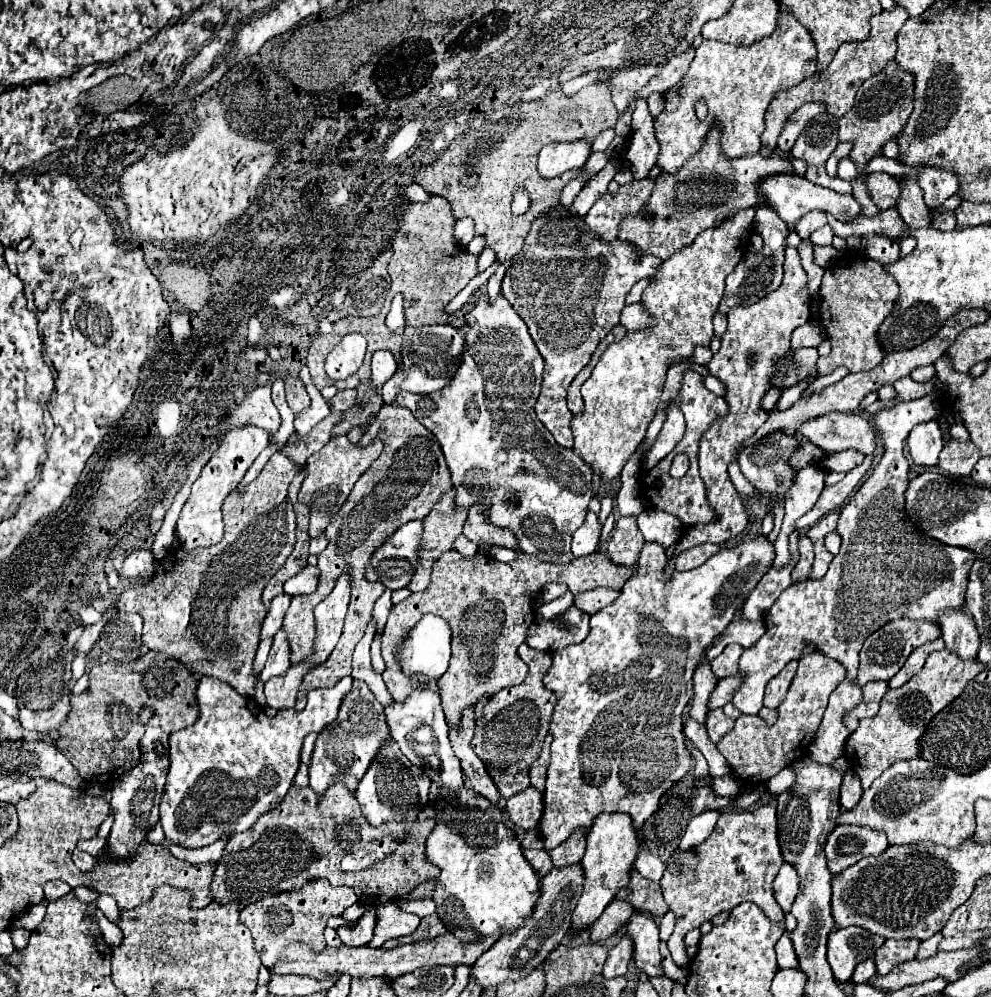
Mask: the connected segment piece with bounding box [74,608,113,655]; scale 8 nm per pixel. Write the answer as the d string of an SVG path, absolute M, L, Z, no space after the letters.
M111 608L104 614L103 618L99 622L93 625L87 625L85 627L80 640L78 640L74 646L76 655L79 653L88 654L91 649L98 643L100 634L106 624L109 614L112 611L113 609Z

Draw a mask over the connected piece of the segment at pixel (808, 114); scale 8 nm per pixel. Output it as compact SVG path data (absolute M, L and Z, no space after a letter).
M812 102L812 104L804 104L800 110L796 110L796 114L792 114L792 120L788 120L788 126L784 128L784 134L780 134L780 152L788 152L796 138L802 134L802 130L808 126L808 122L826 112L826 104L824 102Z

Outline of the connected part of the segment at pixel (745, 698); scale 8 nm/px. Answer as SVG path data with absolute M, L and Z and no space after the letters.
M924 396L918 400L898 402L892 408L878 410L874 414L874 428L882 438L884 444L884 456L878 462L878 466L872 470L870 478L862 484L862 488L850 498L850 502L842 508L840 520L838 520L838 534L842 536L842 548L838 556L834 556L828 572L820 580L802 580L792 586L788 586L780 598L774 602L774 606L768 610L764 622L766 622L766 634L748 650L744 650L740 658L740 672L746 676L742 688L734 694L732 704L742 714L758 714L762 708L764 688L770 678L774 678L790 660L798 660L802 654L802 646L806 640L816 644L816 648L830 658L842 662L848 670L846 680L830 694L828 708L824 712L820 730L816 732L814 744L808 748L810 758L820 764L832 764L838 756L842 756L844 744L850 736L850 732L842 726L842 714L852 710L856 702L860 702L862 690L858 686L852 686L852 678L856 676L858 668L858 652L864 644L864 640L876 632L876 628L882 628L884 624L896 620L896 618L914 618L914 620L928 620L938 624L940 612L944 610L962 610L966 600L966 586L968 586L968 574L974 564L974 552L960 546L948 546L942 544L930 536L926 536L922 530L918 530L904 510L904 490L908 486L908 460L904 456L904 440L908 438L910 430L926 420L940 416L940 402L938 396Z

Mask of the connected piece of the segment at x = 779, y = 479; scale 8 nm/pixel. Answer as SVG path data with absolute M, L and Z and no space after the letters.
M776 430L774 434L760 438L756 444L746 446L740 452L738 464L740 464L742 474L756 486L756 490L760 490L770 500L770 506L776 506L776 504L784 506L784 494L792 488L794 478L798 474L798 468L790 464L790 458L798 452L798 448L800 448L800 438L796 434Z

